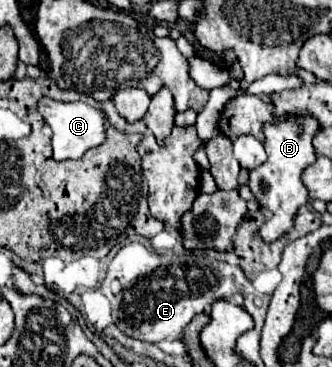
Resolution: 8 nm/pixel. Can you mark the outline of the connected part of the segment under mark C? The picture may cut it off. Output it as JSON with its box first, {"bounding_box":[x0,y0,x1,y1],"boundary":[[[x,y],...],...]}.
{"bounding_box":[38,98,106,160],"boundary":[[[42,98],[38,102],[38,110],[44,116],[46,124],[52,128],[52,148],[56,160],[80,158],[86,150],[100,146],[106,140],[106,116],[102,110],[96,110],[84,102],[56,102],[52,98]]]}

